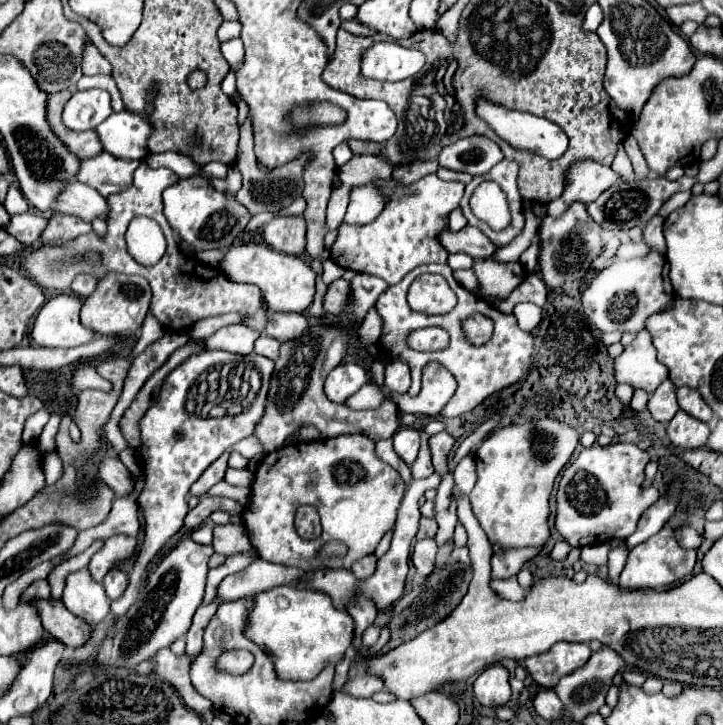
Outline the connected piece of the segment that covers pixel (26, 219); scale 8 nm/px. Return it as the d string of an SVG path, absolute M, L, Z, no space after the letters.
M24 212L24 214L14 214L10 216L10 222L4 226L8 234L12 234L18 242L24 242L32 246L36 240L40 240L40 234L46 226L46 218L34 212Z

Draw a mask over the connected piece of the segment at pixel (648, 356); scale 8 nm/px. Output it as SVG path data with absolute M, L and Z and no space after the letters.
M646 330L638 332L636 340L614 360L614 370L618 382L632 384L632 388L642 388L648 394L668 378L666 366L656 360L656 348Z

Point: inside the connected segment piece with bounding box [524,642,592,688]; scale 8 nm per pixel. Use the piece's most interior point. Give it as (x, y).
(546, 669)

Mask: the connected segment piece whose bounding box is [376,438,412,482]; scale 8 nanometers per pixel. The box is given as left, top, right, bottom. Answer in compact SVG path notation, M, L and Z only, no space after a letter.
M388 438L388 440L378 440L376 442L376 454L384 460L384 462L388 462L392 468L396 468L398 472L400 472L400 476L404 478L404 482L410 482L412 480L412 476L410 476L410 468L404 464L404 460L400 460L400 456L394 452L394 448L392 448L392 438Z

